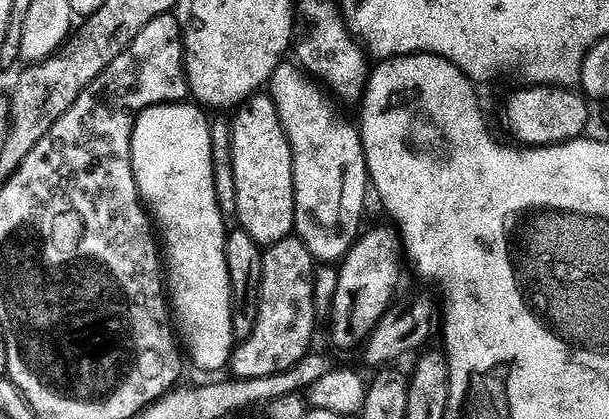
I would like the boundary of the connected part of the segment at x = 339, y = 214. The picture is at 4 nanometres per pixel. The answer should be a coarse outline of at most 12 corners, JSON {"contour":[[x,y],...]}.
{"contour":[[294,63],[269,79],[290,140],[294,233],[315,262],[360,236],[359,126]]}

